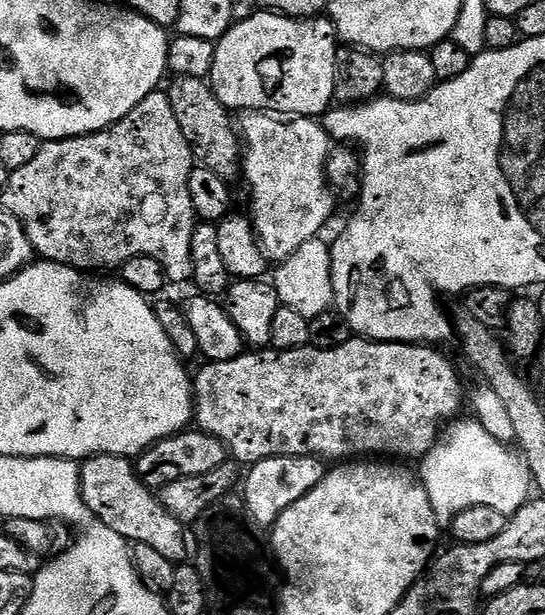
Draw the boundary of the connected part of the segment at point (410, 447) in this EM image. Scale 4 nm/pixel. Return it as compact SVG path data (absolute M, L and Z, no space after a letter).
M351 338L348 342L344 342L344 346L335 348L307 346L287 352L246 350L241 356L228 362L206 362L203 365L192 380L194 420L201 431L219 436L226 443L227 453L242 466L249 466L258 460L273 456L317 456L327 462L350 462L355 458L393 458L398 462L410 462L406 460L418 462L434 449L444 429L459 415L457 412L462 408L462 380L458 377L453 362L442 353L442 350L425 344L391 344L380 340Z

